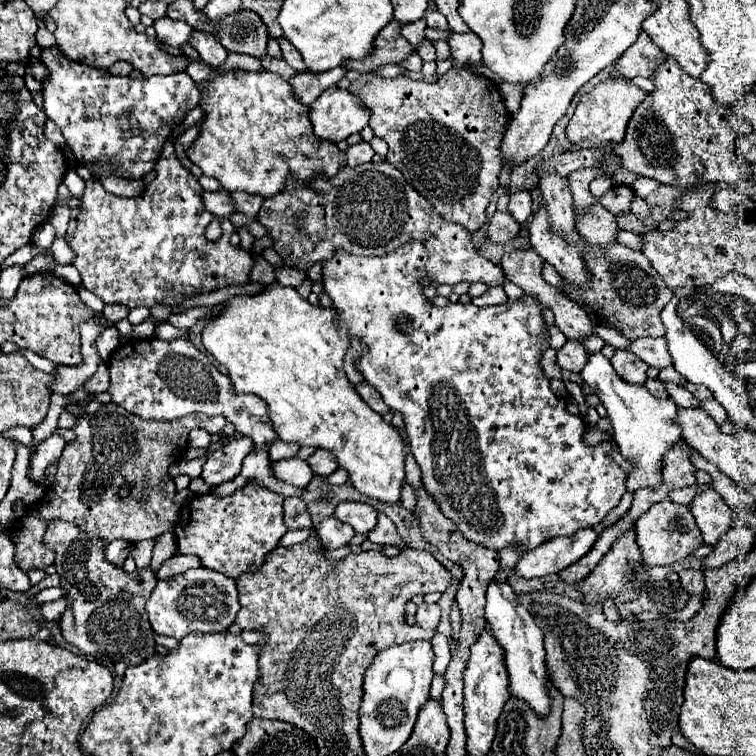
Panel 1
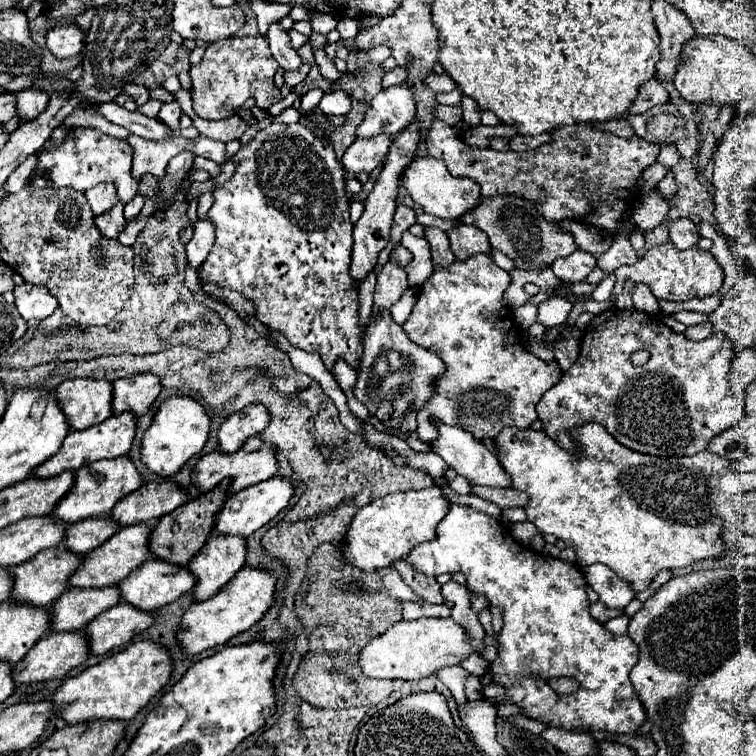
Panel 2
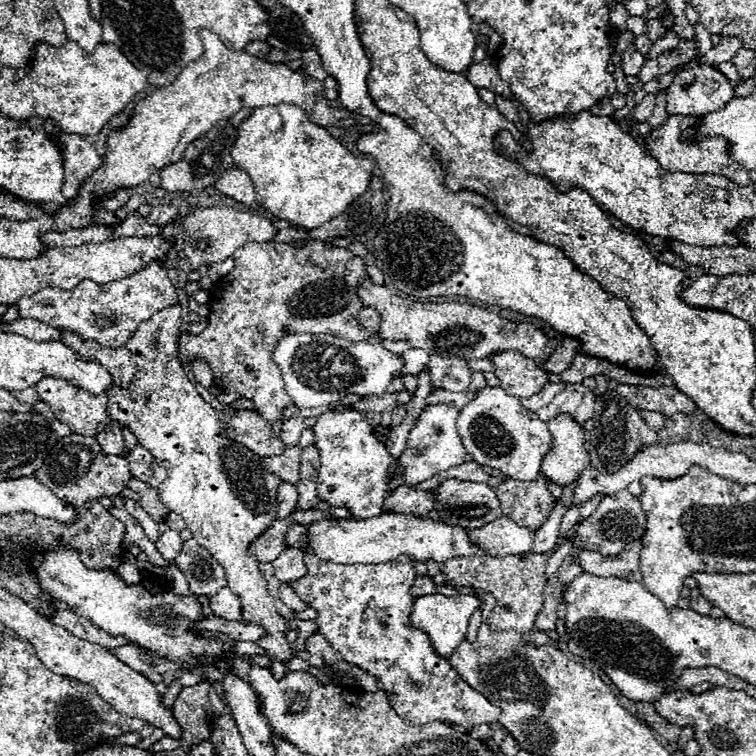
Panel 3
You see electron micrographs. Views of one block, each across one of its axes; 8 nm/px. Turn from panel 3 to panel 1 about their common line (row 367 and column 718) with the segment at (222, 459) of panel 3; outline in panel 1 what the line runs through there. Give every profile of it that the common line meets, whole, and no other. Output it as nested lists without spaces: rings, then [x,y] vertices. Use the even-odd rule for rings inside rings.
[[[666,56],[656,68],[652,82],[656,86],[654,92],[646,94],[644,102],[640,102],[640,106],[634,110],[624,140],[614,148],[616,154],[622,156],[622,168],[638,176],[656,178],[658,182],[674,188],[688,188],[702,182],[734,186],[752,176],[750,164],[742,154],[736,152],[736,134],[732,130],[734,112],[714,102],[712,90],[708,90],[708,86],[704,86],[700,78],[692,78],[678,66],[678,62],[672,56]]]

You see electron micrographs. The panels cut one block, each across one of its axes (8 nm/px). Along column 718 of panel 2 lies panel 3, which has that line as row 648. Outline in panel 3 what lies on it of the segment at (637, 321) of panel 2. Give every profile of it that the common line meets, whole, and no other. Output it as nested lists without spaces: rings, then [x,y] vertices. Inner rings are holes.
[[[304,552],[304,562],[308,574],[296,582],[290,582],[290,586],[302,596],[302,600],[310,608],[318,612],[318,632],[328,638],[330,646],[334,646],[334,650],[338,650],[338,654],[346,662],[360,666],[362,670],[378,678],[378,688],[390,692],[390,704],[400,716],[408,716],[408,722],[416,726],[436,720],[452,722],[464,728],[498,722],[498,706],[492,706],[488,698],[470,688],[462,680],[462,676],[454,668],[450,668],[448,660],[440,658],[434,652],[434,648],[430,646],[430,638],[410,624],[410,612],[414,602],[410,588],[414,586],[416,574],[412,568],[412,560],[406,554],[384,564],[334,564],[316,558],[312,552]]]

